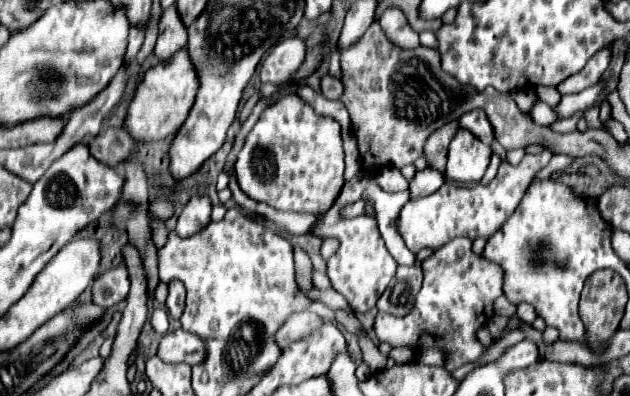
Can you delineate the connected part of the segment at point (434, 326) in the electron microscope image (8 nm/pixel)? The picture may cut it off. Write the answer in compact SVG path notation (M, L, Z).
M457 238L441 246L431 258L423 260L421 266L424 278L415 308L407 316L399 316L399 318L379 312L373 324L373 332L377 334L377 338L381 338L379 334L385 334L385 340L381 342L389 342L391 346L407 346L411 350L415 346L435 346L437 344L437 348L445 352L445 368L453 372L467 362L475 362L483 354L483 346L477 340L477 330L487 324L487 318L493 316L493 302L503 294L503 272L501 272L501 266L485 260L483 256L473 254L471 240L465 240L465 238Z

